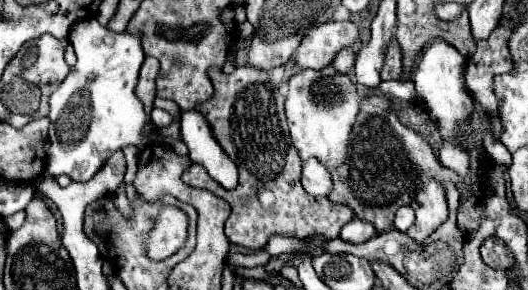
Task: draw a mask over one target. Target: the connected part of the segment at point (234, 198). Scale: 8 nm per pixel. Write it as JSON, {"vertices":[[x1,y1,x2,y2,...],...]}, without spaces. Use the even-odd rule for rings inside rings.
{"vertices":[[251,65,237,67,231,75,225,75,221,69,209,69,209,77,213,81,213,97,209,101,203,101,203,105,197,105,197,111,205,115,217,143,221,149,235,161,239,169,239,185,233,191,223,189,217,185,203,165,193,163,185,173,183,173,183,183,199,189,207,189,213,195,225,199,231,205,231,215,225,221,225,235,231,243,247,247,247,249,263,249,267,241,273,235,285,235,285,237,309,237,313,233,321,233,327,239,339,237,341,225,353,219,353,211,347,205,333,205,327,197,311,197,299,181,299,153,291,143,289,137,289,127,285,119,285,109,283,109,283,95,279,93,277,87,269,83,267,71,263,69,251,69]]}

